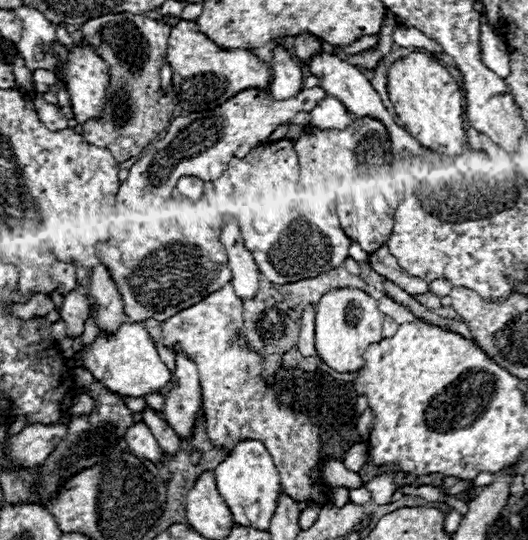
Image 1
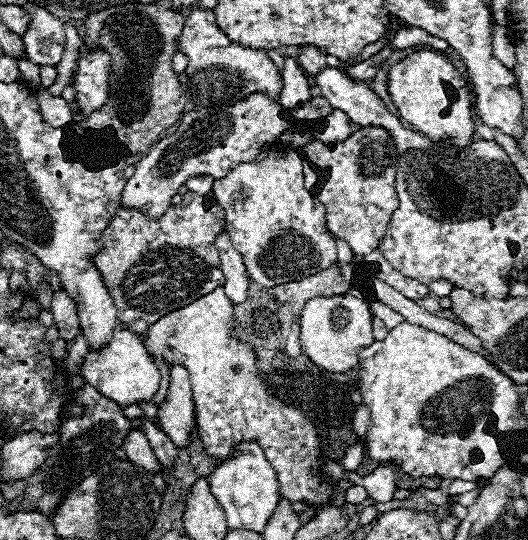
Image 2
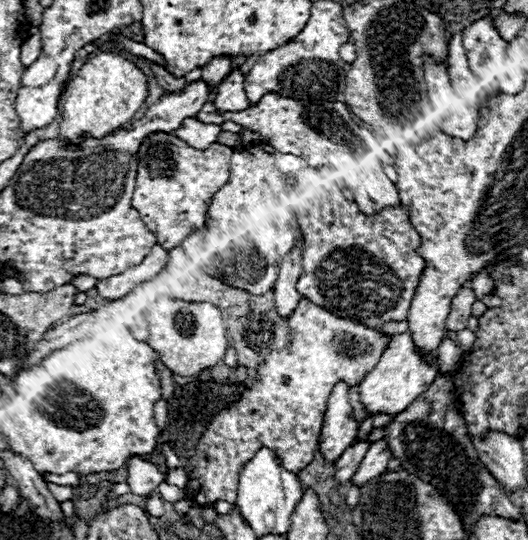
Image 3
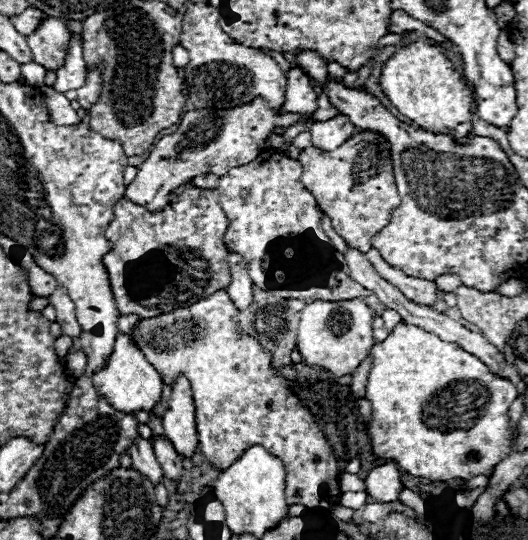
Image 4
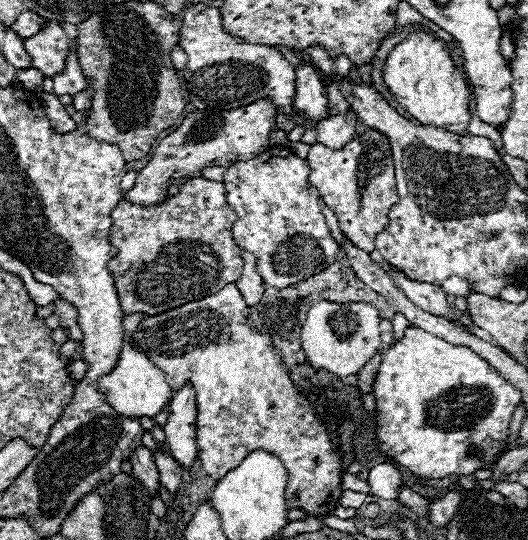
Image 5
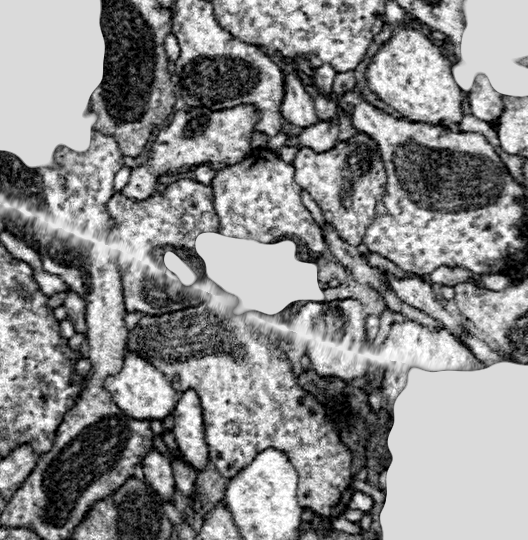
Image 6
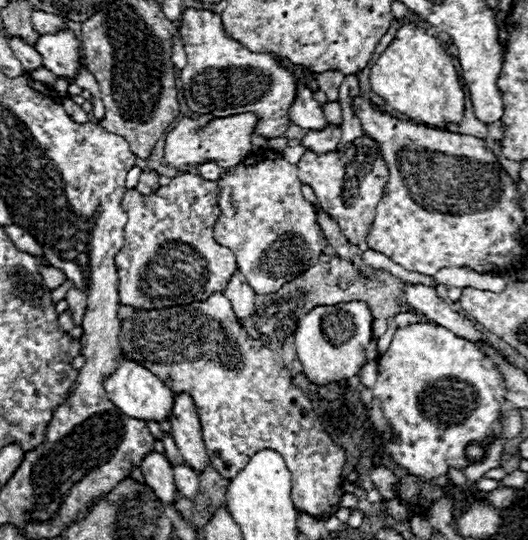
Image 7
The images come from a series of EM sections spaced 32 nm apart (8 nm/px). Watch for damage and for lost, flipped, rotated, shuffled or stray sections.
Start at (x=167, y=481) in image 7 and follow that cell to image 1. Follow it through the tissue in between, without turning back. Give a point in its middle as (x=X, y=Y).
(x=138, y=437)

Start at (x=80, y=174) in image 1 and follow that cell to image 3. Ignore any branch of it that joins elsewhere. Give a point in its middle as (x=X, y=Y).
(x=467, y=203)

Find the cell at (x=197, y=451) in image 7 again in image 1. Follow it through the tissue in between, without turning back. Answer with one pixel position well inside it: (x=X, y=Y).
(x=180, y=409)

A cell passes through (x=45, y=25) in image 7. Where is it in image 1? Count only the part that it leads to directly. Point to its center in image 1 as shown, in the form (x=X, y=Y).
(x=10, y=29)

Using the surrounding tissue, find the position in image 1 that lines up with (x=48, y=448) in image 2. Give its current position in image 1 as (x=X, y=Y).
(x=51, y=442)

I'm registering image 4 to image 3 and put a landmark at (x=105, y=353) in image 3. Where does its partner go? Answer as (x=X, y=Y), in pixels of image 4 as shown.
(x=413, y=355)

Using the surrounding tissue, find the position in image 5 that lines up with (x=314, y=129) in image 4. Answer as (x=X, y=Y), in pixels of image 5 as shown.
(x=322, y=124)

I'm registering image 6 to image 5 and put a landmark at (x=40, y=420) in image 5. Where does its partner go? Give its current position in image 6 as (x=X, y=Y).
(x=47, y=421)

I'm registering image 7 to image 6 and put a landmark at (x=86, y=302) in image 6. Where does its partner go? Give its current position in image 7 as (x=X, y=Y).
(x=84, y=298)

